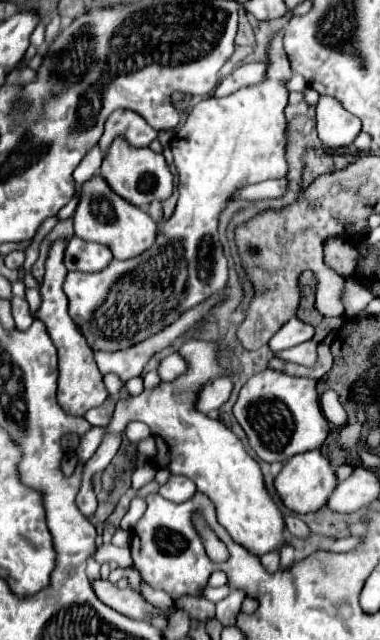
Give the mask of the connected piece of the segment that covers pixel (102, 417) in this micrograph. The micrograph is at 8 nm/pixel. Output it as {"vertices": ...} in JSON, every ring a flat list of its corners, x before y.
{"vertices":[[108,398,102,408,92,408,84,418,86,418,92,426,102,426,102,428,106,428,108,422,110,422,110,418,112,418,114,406,116,406,116,400,114,400,114,398]]}

